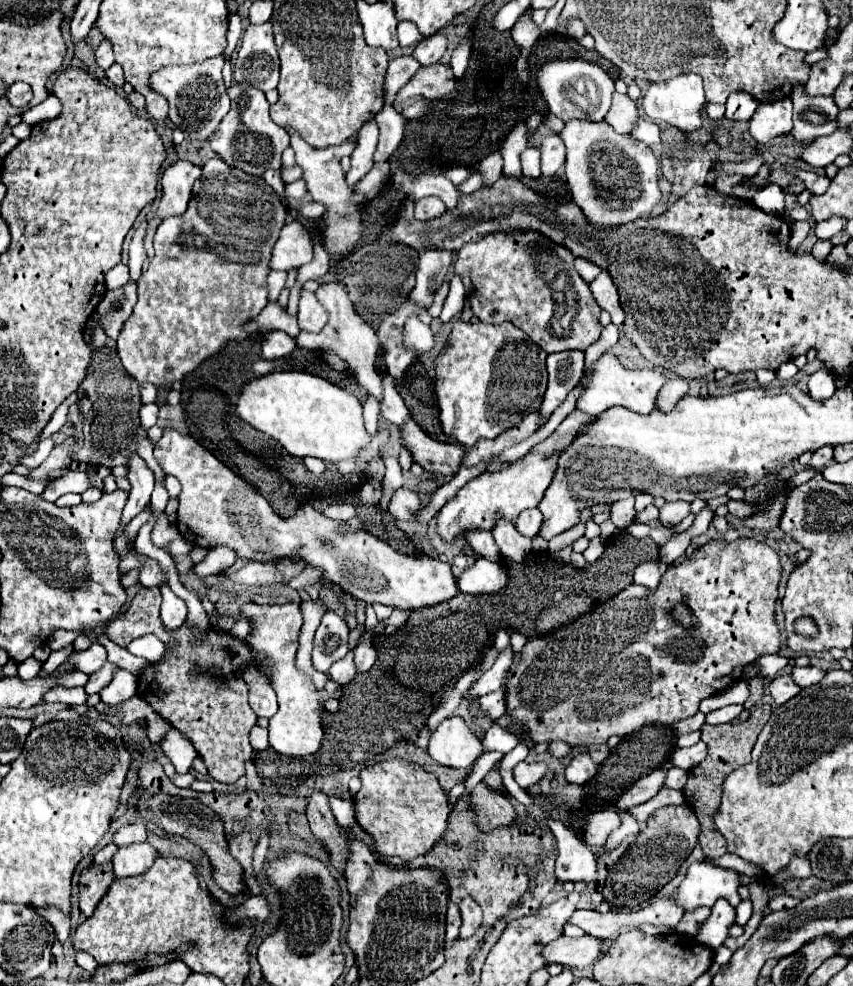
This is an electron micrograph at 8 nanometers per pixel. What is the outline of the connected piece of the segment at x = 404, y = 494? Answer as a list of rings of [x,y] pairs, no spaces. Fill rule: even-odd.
[[[400,488],[396,490],[388,512],[396,518],[396,520],[412,520],[414,512],[420,508],[420,498],[416,492],[408,490],[408,488]]]

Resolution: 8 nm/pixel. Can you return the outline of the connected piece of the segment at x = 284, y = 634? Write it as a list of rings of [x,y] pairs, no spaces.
[[[246,602],[240,606],[240,618],[246,618],[250,624],[250,634],[246,644],[250,646],[254,658],[264,668],[270,668],[270,682],[278,696],[278,712],[270,718],[270,746],[284,756],[304,758],[314,754],[320,748],[322,740],[322,706],[318,692],[294,666],[294,656],[298,650],[298,632],[302,626],[300,604],[252,604]]]

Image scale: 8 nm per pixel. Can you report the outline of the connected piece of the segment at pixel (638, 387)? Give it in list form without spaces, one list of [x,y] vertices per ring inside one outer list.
[[[610,352],[602,354],[594,362],[592,370],[584,372],[584,376],[586,376],[588,382],[586,382],[580,398],[576,400],[576,410],[582,410],[582,412],[586,412],[590,416],[598,416],[600,412],[604,412],[610,406],[626,406],[626,408],[630,408],[634,412],[646,414],[646,412],[650,412],[654,408],[656,394],[660,392],[660,388],[666,382],[664,372],[660,372],[660,370],[628,370]]]

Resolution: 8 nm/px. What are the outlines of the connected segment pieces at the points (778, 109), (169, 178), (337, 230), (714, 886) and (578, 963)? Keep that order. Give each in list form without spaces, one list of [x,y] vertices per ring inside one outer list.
[[[778,100],[778,102],[762,102],[758,110],[750,118],[750,134],[760,142],[766,144],[768,140],[788,134],[792,128],[792,100]]]
[[[178,160],[164,170],[160,178],[162,198],[156,210],[156,216],[160,220],[170,216],[180,216],[182,212],[186,212],[186,206],[192,194],[192,184],[200,174],[202,174],[202,168],[186,160]]]
[[[290,130],[292,136],[292,148],[296,152],[296,164],[304,170],[304,182],[308,188],[308,194],[314,202],[320,202],[326,206],[326,212],[322,216],[322,236],[324,236],[324,248],[330,254],[332,260],[342,260],[344,256],[350,256],[352,250],[358,246],[358,242],[364,236],[364,220],[360,214],[360,204],[352,200],[352,190],[346,188],[346,176],[340,168],[340,158],[350,156],[358,142],[344,142],[340,146],[330,146],[326,150],[316,150],[308,146],[294,130]]]
[[[694,862],[688,868],[684,882],[678,886],[676,902],[684,906],[684,910],[696,906],[710,906],[716,898],[726,898],[730,906],[738,906],[742,902],[738,894],[740,874],[732,868],[720,868],[712,862]]]
[[[584,934],[580,938],[560,936],[546,946],[546,960],[568,966],[568,968],[588,968],[592,966],[604,950],[606,940]]]

